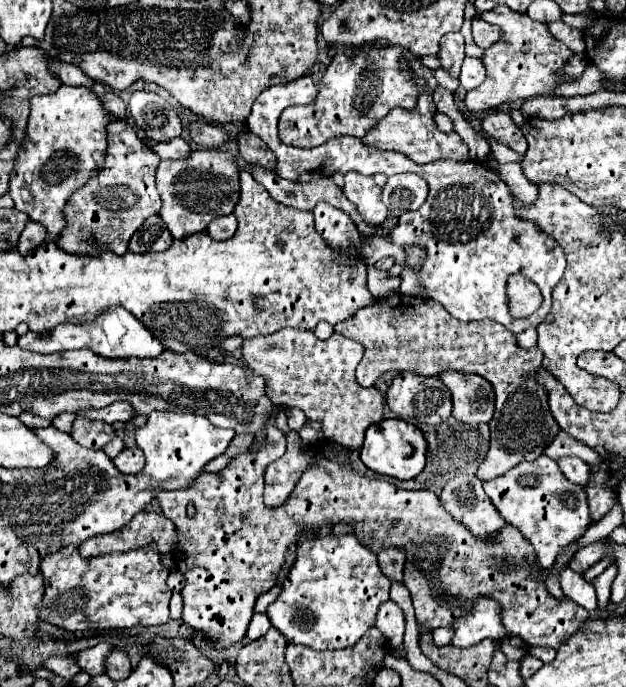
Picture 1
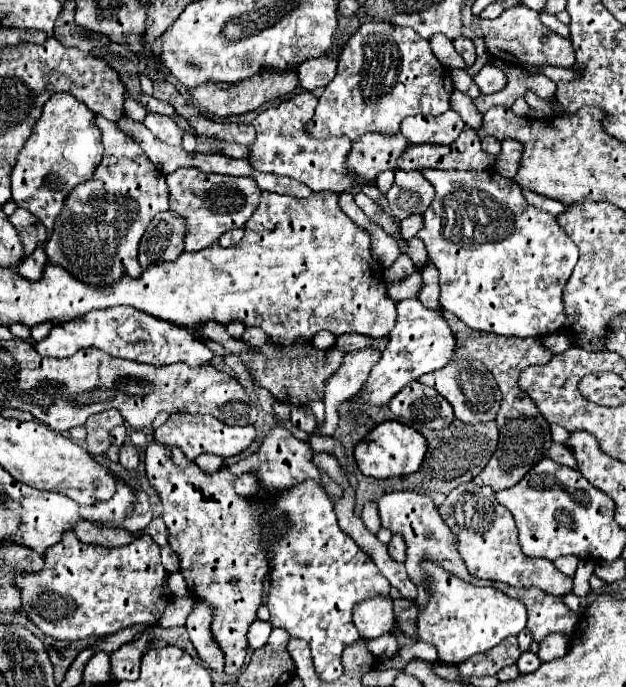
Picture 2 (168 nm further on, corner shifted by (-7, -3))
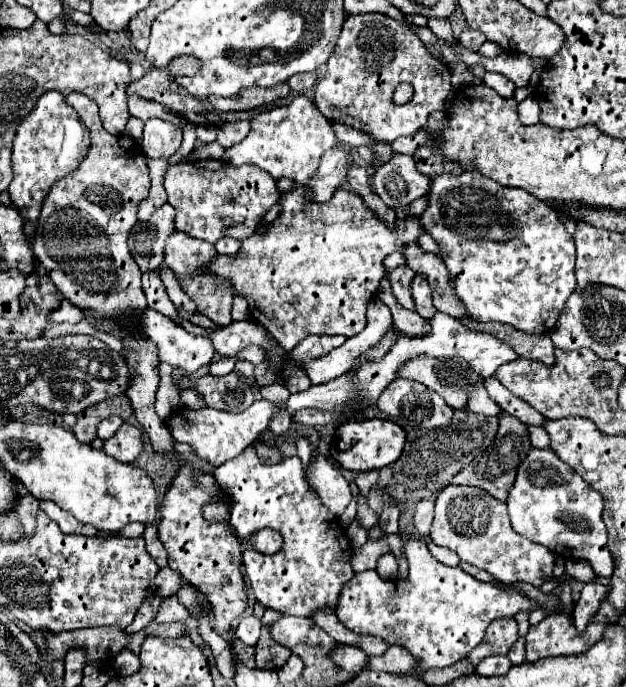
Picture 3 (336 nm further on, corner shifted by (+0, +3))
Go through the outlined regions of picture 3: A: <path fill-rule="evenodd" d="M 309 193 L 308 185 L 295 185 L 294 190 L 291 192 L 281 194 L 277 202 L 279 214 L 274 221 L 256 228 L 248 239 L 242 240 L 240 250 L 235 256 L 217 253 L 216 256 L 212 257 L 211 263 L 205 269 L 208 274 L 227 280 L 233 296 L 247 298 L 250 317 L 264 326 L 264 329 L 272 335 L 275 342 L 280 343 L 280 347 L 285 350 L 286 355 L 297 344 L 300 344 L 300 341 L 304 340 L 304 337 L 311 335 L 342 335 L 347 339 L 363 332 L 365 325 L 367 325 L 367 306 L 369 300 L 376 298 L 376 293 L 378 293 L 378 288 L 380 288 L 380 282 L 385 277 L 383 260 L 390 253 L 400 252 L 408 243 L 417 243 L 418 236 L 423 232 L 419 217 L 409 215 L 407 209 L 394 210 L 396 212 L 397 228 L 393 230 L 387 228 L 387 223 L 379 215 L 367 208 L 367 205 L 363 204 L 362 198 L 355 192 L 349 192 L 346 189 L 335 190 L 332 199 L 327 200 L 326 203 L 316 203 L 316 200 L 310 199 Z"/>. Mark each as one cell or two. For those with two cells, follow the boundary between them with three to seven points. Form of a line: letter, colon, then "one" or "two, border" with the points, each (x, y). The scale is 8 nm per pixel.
A: one

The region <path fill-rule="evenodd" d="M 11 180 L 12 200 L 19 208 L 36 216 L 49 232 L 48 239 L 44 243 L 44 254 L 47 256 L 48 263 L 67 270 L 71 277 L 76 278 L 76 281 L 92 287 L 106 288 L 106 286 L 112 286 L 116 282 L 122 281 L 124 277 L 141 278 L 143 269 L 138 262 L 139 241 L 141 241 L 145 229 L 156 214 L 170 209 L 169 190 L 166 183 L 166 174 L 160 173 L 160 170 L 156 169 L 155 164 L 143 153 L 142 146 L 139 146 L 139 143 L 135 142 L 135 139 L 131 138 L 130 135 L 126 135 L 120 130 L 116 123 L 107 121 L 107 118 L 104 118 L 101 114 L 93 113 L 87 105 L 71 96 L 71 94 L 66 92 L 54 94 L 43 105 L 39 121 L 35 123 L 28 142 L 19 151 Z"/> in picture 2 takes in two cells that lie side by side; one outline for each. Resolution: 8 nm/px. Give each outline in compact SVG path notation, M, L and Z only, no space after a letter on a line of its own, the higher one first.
M54 94L43 105L39 121L17 155L11 175L12 200L19 208L36 216L48 232L51 231L65 198L78 184L91 178L103 154L102 135L95 125L92 110L71 94Z
M94 113L94 120L101 132L104 147L101 163L87 182L78 184L65 198L64 206L44 243L44 254L48 263L67 270L76 281L92 287L106 288L122 281L124 277L141 278L143 269L138 262L139 241L151 220L156 214L170 209L170 203L166 174L156 169L155 164L143 153L142 146L101 114Z

